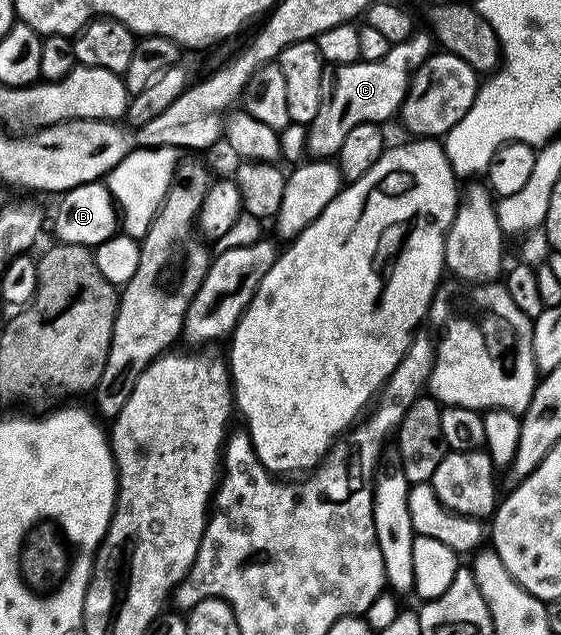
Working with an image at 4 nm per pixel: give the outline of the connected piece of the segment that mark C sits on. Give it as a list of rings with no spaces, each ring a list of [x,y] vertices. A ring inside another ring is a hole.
[[[417,31],[409,40],[389,47],[380,60],[360,60],[353,64],[341,64],[335,70],[336,77],[331,77],[330,91],[323,106],[308,125],[308,151],[312,158],[332,158],[342,146],[346,134],[354,126],[363,124],[383,125],[397,115],[412,75],[422,66],[422,62],[434,51],[434,40],[427,31]]]

